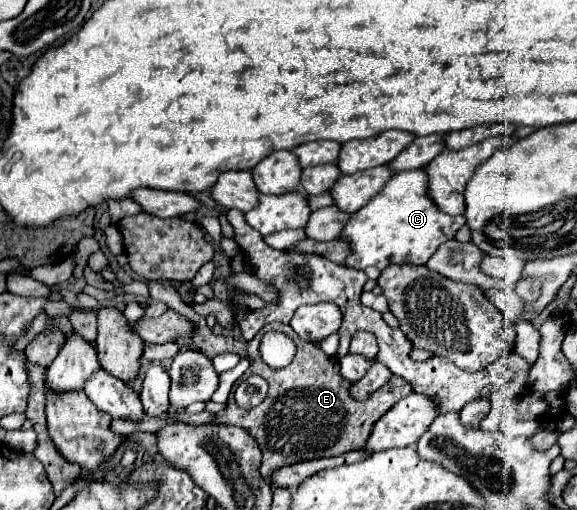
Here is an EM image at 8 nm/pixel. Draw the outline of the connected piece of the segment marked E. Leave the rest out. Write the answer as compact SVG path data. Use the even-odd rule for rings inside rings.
M149 282L149 290L151 290L153 300L165 302L169 308L173 308L175 312L179 312L185 318L191 318L191 322L197 324L195 336L177 340L179 346L193 344L201 352L205 352L207 356L213 356L213 358L217 354L223 354L223 352L237 352L239 356L249 356L253 360L253 364L243 374L243 378L249 378L251 374L259 374L269 382L267 398L257 408L243 410L235 404L235 398L229 396L227 408L223 412L219 412L217 418L215 418L217 424L243 426L251 432L251 436L255 436L255 440L259 442L259 448L263 452L261 472L263 472L263 478L267 478L267 480L279 468L285 468L285 466L291 466L291 464L297 464L297 462L303 462L303 460L339 456L343 452L363 448L367 444L369 436L371 436L375 422L395 402L399 402L399 398L405 398L413 392L413 388L411 388L411 384L407 384L407 380L403 380L401 376L391 376L391 380L383 388L379 388L379 392L371 394L371 400L367 400L365 404L355 404L355 400L351 400L351 396L347 396L347 388L349 388L351 382L345 380L339 374L339 364L335 362L335 358L325 356L319 346L299 340L299 336L295 336L290 325L281 322L268 324L257 333L251 342L241 342L241 340L235 340L231 336L213 334L207 328L205 318L193 316L195 314L193 308L179 298L177 290L171 284ZM270 329L284 332L297 346L297 354L293 356L291 364L285 366L285 368L279 368L279 370L267 366L261 358L261 352L259 352L259 344L261 344L264 334Z

